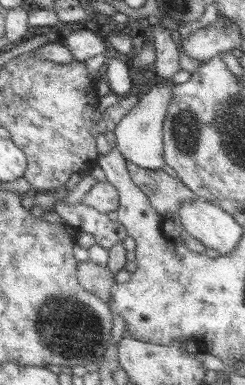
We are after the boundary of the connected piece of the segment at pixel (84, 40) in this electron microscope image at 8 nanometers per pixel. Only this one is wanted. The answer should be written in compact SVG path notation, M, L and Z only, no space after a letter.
M84 28L80 31L70 32L67 38L62 38L63 44L75 55L79 62L95 58L107 52L107 37L102 33Z

